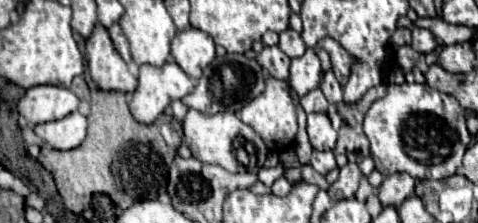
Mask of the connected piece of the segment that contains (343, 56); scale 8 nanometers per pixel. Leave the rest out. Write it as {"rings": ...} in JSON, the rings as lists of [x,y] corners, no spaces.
{"rings":[[[330,37],[318,41],[316,49],[326,49],[326,51],[328,51],[330,61],[332,61],[332,71],[334,71],[334,75],[338,77],[340,85],[346,85],[348,75],[350,75],[350,67],[352,67],[352,57],[340,47],[340,43],[336,43],[336,41],[330,39]]]}

